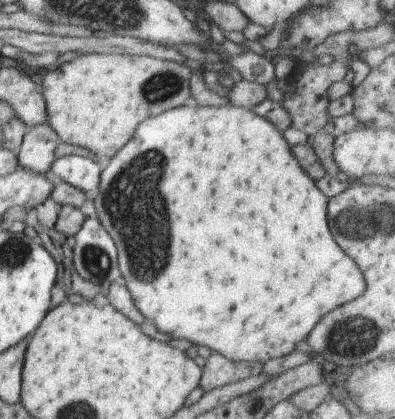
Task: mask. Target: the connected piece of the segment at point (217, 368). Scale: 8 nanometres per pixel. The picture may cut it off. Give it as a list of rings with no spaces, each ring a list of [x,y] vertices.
[[[212,352],[202,368],[200,387],[206,394],[213,388],[221,388],[225,384],[255,376],[261,371],[262,364],[257,361],[236,363],[226,359],[222,354]]]

